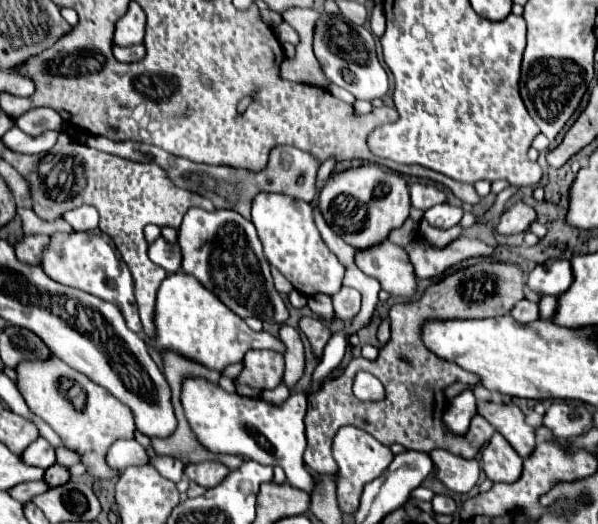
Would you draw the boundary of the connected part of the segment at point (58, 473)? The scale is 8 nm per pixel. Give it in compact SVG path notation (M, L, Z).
M54 464L46 470L46 476L44 480L50 484L50 486L62 486L70 480L70 470L66 466L60 466L60 464Z

